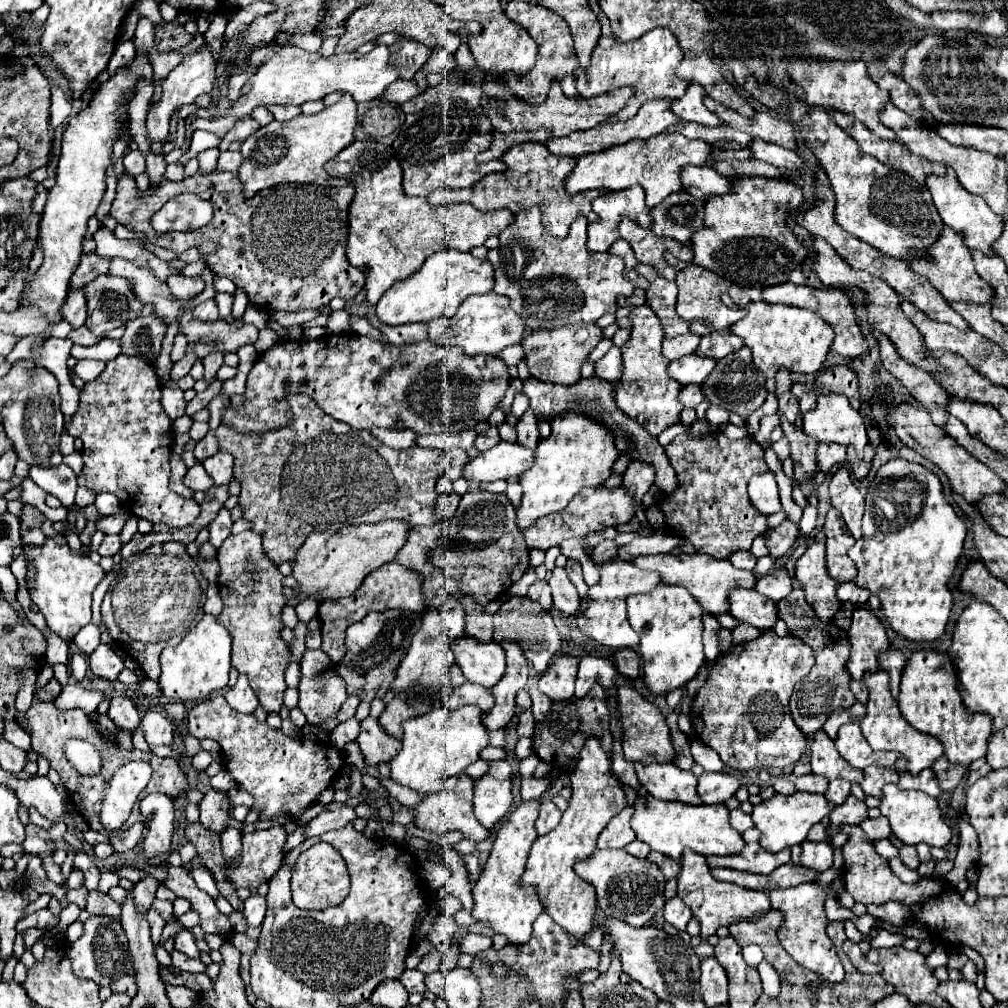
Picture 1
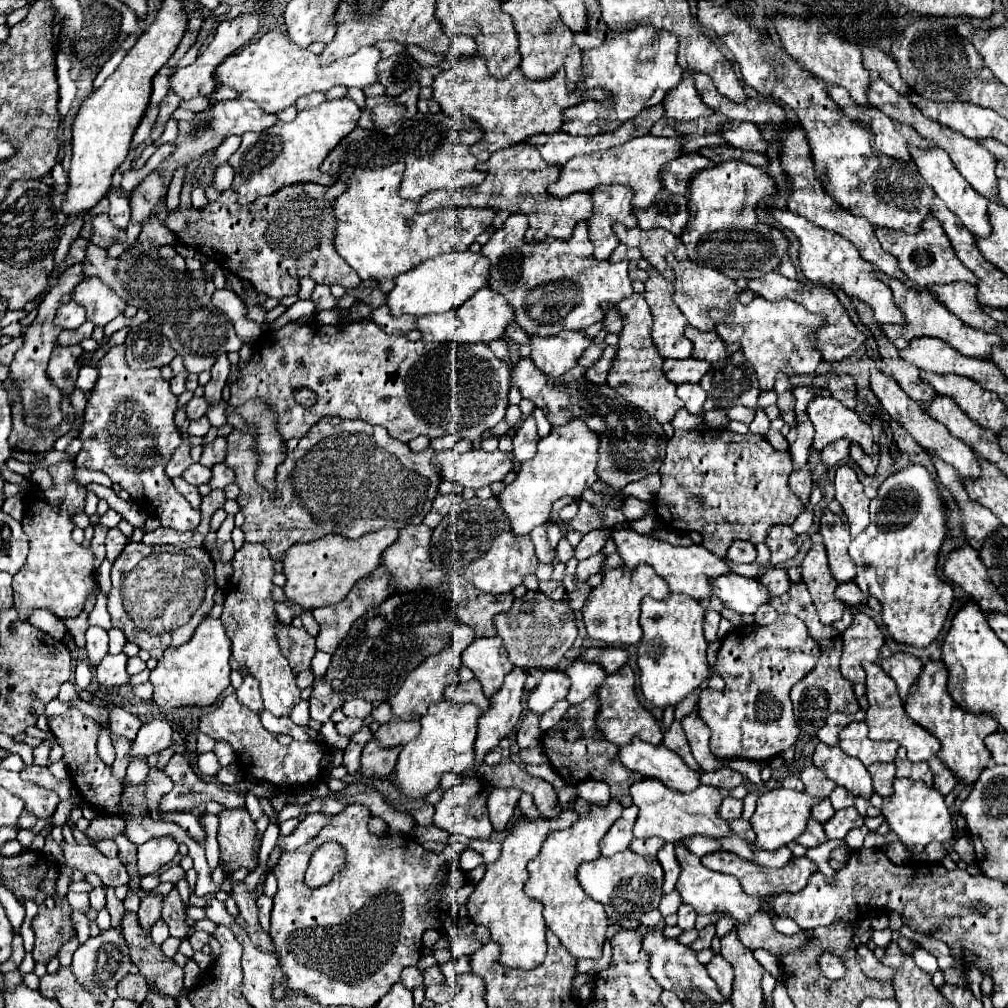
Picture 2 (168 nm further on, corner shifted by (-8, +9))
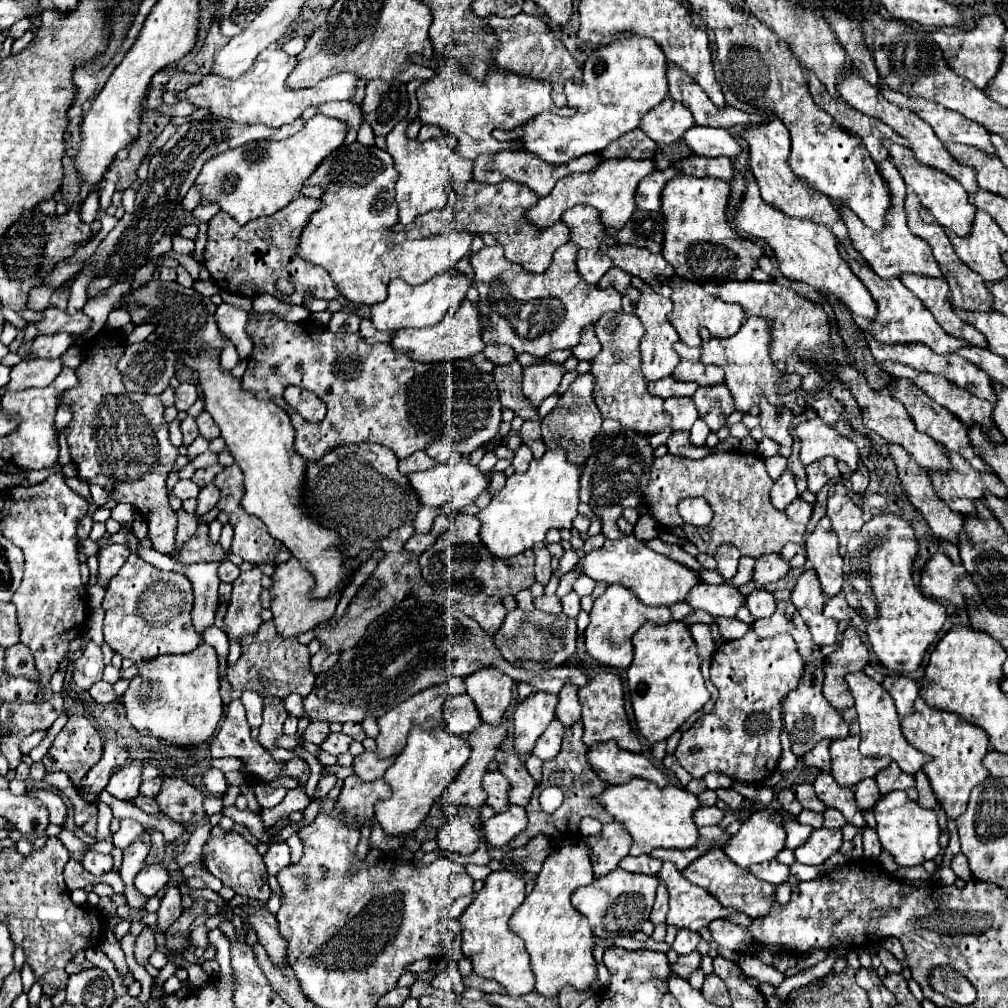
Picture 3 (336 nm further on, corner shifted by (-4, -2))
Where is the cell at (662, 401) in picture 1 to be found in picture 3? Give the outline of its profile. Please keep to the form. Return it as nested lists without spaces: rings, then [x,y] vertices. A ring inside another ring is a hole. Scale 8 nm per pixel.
[[[603,314],[595,322],[595,336],[601,342],[601,352],[591,360],[589,374],[595,378],[593,398],[603,418],[617,420],[621,426],[655,434],[669,426],[671,416],[663,410],[663,400],[647,392],[647,380],[639,374],[639,338],[643,336],[643,326],[633,314]]]

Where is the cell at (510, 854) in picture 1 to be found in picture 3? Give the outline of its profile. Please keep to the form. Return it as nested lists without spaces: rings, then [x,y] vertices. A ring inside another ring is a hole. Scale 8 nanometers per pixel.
[[[505,866],[503,872],[493,872],[485,886],[475,894],[475,900],[463,912],[461,938],[463,938],[463,954],[471,958],[473,972],[481,978],[499,982],[511,998],[525,996],[533,990],[535,976],[531,970],[529,954],[523,946],[523,940],[509,930],[509,918],[525,900],[525,882],[521,874],[521,866]]]

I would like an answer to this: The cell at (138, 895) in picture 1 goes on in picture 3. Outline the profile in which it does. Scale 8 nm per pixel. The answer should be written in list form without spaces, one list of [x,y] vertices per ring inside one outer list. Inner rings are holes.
[[[145,928],[141,934],[139,934],[139,938],[137,938],[137,942],[135,942],[135,960],[137,960],[137,964],[141,964],[141,966],[147,966],[149,964],[149,956],[155,952],[155,936],[153,936],[153,930],[151,928]]]

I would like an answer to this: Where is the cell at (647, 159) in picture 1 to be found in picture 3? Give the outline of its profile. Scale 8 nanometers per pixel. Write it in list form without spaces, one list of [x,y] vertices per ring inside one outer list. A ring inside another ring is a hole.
[[[633,158],[603,160],[595,168],[595,172],[591,170],[587,174],[571,174],[567,178],[561,178],[545,198],[539,198],[539,202],[527,210],[525,218],[537,228],[547,228],[547,226],[553,226],[565,210],[581,204],[581,206],[591,206],[599,210],[599,220],[603,222],[603,226],[619,230],[629,222],[635,210],[637,184],[653,170],[655,170],[653,160],[633,160]]]

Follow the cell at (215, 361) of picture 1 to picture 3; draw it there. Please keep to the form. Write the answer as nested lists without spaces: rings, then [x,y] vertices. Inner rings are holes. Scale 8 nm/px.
[[[203,412],[201,416],[197,416],[197,418],[195,418],[195,422],[197,422],[199,432],[201,432],[201,436],[203,436],[205,440],[213,440],[213,438],[217,438],[217,436],[219,436],[219,428],[217,428],[217,424],[213,422],[211,414]]]

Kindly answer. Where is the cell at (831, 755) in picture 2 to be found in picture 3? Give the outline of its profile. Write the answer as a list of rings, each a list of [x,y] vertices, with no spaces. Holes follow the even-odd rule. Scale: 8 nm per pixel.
[[[823,772],[823,774],[817,774],[815,778],[815,792],[817,792],[817,798],[827,806],[827,808],[835,808],[839,810],[845,820],[857,828],[865,828],[865,818],[861,814],[861,810],[855,806],[855,800],[853,800],[853,790],[843,790],[837,786],[837,782],[831,778],[831,774]]]

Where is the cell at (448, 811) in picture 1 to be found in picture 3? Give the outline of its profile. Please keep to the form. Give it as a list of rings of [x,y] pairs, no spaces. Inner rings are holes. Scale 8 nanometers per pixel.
[[[459,810],[459,816],[449,820],[441,830],[439,830],[439,846],[447,852],[469,856],[477,850],[479,846],[479,834],[473,828],[473,822],[479,820],[479,812],[475,810]]]

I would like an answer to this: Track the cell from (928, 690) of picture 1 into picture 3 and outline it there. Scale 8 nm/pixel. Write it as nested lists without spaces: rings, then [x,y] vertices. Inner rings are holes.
[[[917,698],[915,712],[901,720],[901,730],[911,746],[931,756],[931,762],[923,766],[923,772],[927,774],[939,806],[945,810],[947,818],[959,818],[967,806],[971,790],[989,776],[989,772],[981,764],[983,756],[989,750],[987,734],[983,734],[983,730],[971,726],[953,712],[941,712],[927,706],[923,698]]]

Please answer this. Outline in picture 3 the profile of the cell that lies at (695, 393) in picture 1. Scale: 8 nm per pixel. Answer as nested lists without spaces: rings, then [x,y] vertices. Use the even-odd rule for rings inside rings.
[[[667,398],[663,408],[671,416],[669,426],[673,430],[691,430],[693,422],[699,418],[699,412],[695,410],[691,398]]]

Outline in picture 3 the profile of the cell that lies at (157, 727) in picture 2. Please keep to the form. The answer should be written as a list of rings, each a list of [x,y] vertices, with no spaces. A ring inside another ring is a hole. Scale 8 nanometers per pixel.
[[[133,762],[131,766],[123,768],[119,774],[111,776],[109,784],[107,784],[107,792],[111,796],[115,796],[117,800],[127,800],[131,802],[137,794],[139,794],[139,786],[141,786],[141,762]]]

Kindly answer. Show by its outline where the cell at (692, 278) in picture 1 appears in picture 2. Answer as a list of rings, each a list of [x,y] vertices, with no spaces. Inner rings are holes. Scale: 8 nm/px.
[[[671,253],[667,255],[667,263],[671,263],[671,267],[675,269],[675,305],[681,309],[681,313],[687,317],[687,321],[697,327],[699,331],[713,331],[715,329],[715,321],[709,317],[711,309],[721,309],[727,311],[729,305],[729,297],[733,297],[733,293],[737,293],[735,289],[735,281],[727,279],[723,273],[713,271],[709,267],[701,267],[689,259],[685,261],[677,261]]]

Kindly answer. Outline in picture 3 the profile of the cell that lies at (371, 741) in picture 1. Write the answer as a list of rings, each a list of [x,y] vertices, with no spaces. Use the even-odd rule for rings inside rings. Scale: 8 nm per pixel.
[[[355,774],[345,778],[345,786],[335,802],[335,810],[339,814],[347,814],[353,820],[371,820],[373,818],[373,806],[379,800],[387,800],[391,796],[391,788],[385,784],[385,780],[375,782],[359,782]]]

